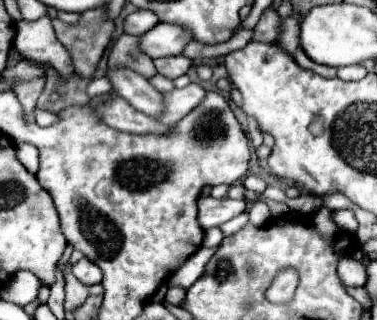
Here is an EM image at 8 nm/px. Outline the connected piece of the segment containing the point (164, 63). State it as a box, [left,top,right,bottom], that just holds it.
[154,56,192,80]

